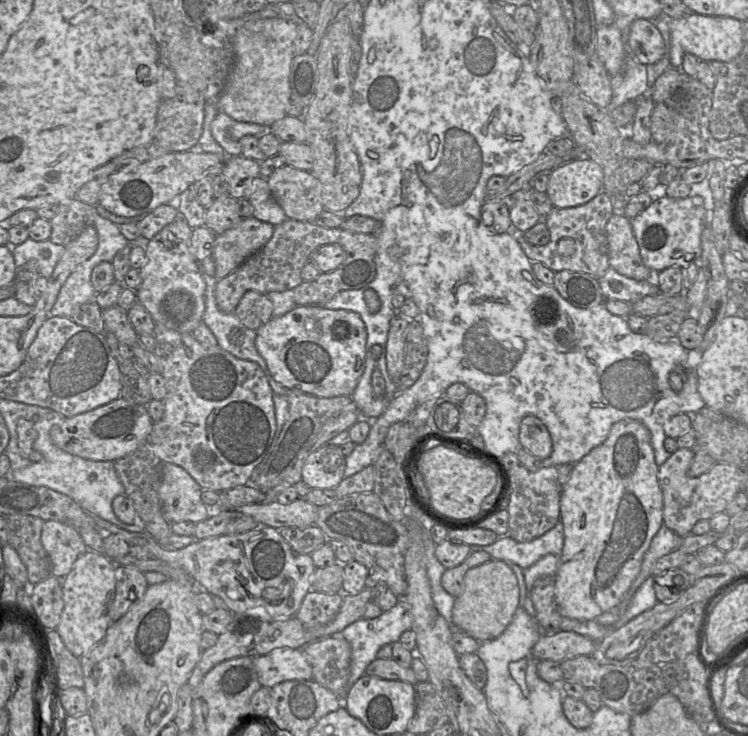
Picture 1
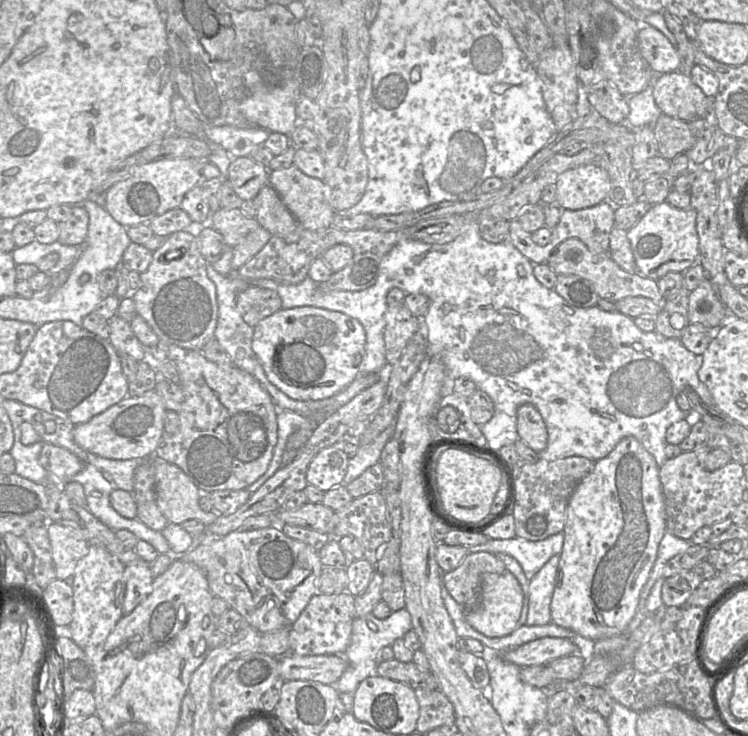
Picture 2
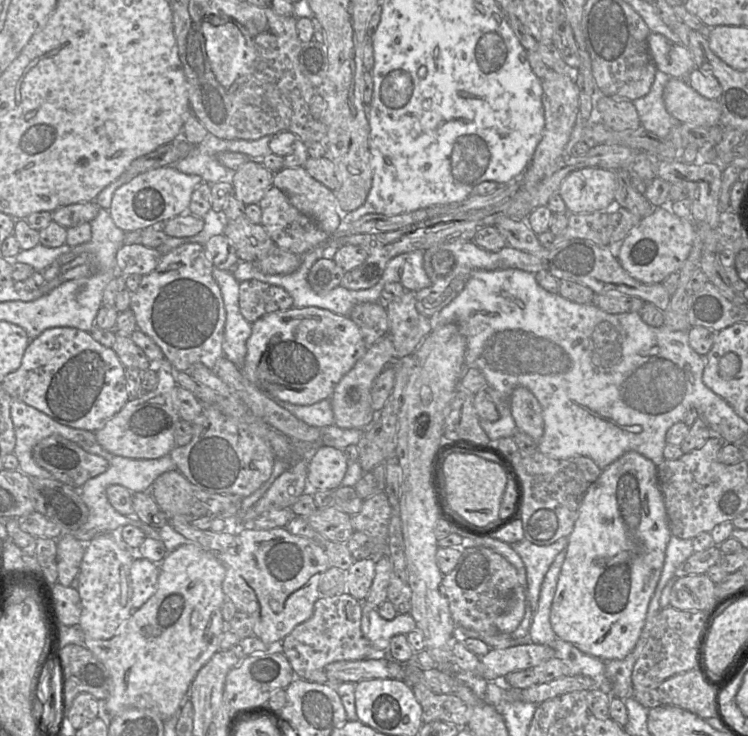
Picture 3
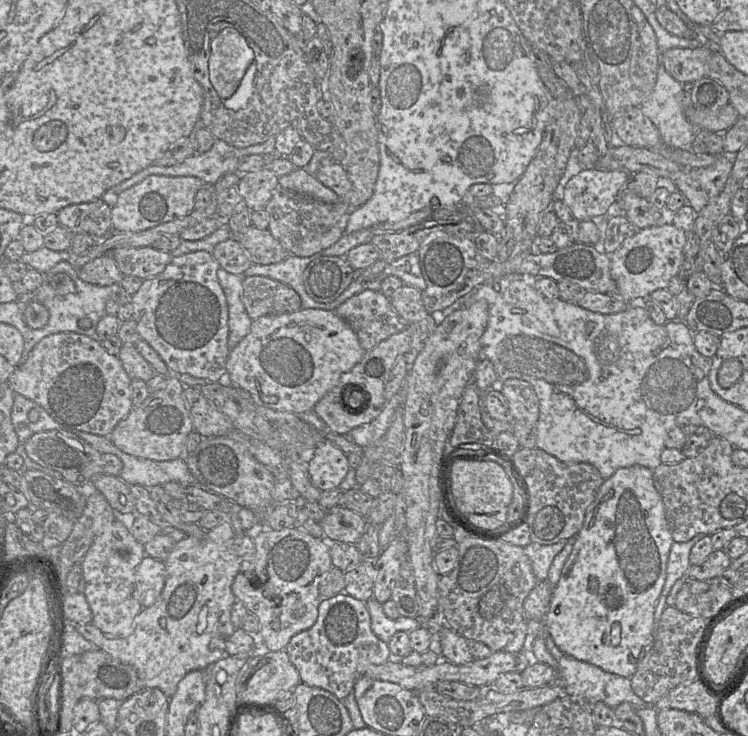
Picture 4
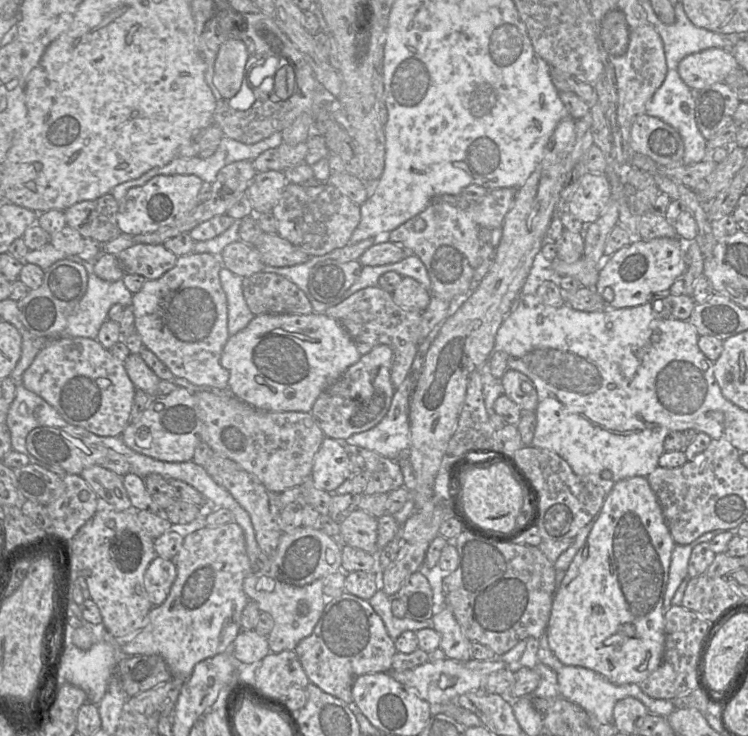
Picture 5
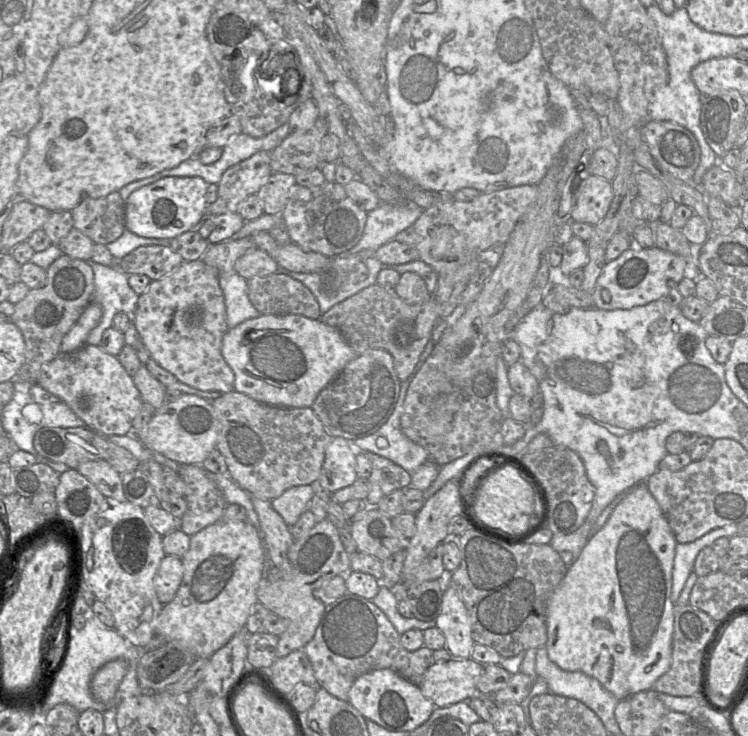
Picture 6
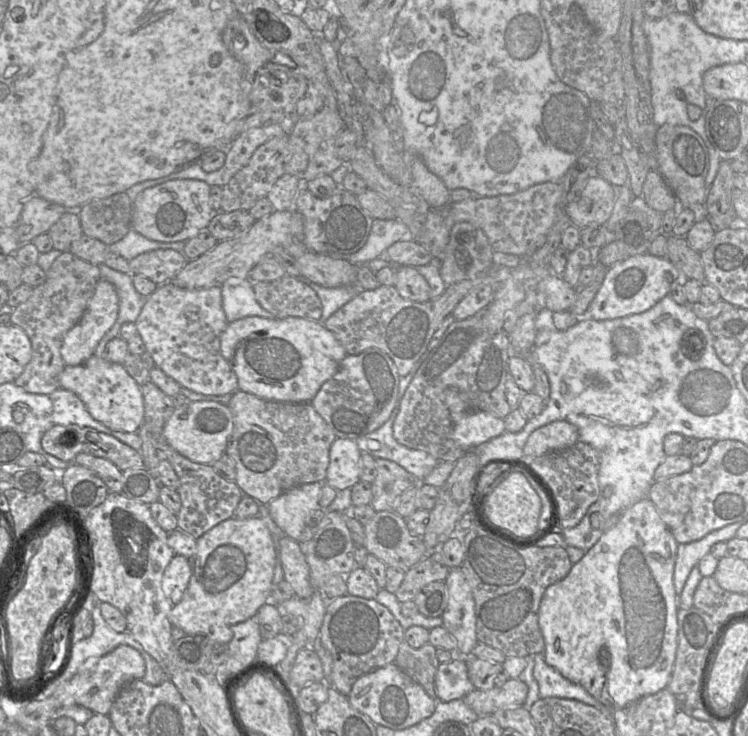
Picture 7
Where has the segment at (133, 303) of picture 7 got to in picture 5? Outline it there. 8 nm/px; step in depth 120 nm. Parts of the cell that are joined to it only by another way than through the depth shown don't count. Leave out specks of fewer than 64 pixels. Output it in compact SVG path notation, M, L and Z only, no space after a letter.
M79 256L69 257L85 267L88 273L88 285L84 296L68 318L62 336L97 339L101 325L108 319L111 306L132 305L133 294L122 279L114 282L100 279L94 273L94 261L84 261Z

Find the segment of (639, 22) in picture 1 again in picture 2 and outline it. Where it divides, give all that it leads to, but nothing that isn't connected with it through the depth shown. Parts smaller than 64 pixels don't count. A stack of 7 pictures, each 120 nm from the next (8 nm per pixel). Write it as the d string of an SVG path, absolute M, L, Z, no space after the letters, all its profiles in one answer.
M641 25L638 32L641 55L653 73L669 73L682 68L682 59L676 47L658 29Z

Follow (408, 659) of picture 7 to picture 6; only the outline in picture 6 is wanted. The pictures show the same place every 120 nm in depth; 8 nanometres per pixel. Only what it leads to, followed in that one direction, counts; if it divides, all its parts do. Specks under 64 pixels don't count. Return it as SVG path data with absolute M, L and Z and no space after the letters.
M425 646L416 651L401 648L394 657L391 668L408 681L420 685L425 671L434 663L432 653Z

